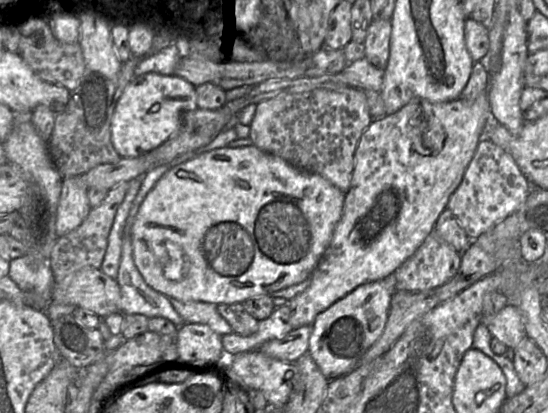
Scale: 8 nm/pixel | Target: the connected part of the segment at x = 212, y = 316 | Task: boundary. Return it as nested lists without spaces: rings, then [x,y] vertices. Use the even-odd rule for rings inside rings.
[[[169,298],[176,312],[184,323],[198,323],[209,326],[222,337],[233,332],[229,323],[218,313],[217,305],[199,301],[180,301]]]

